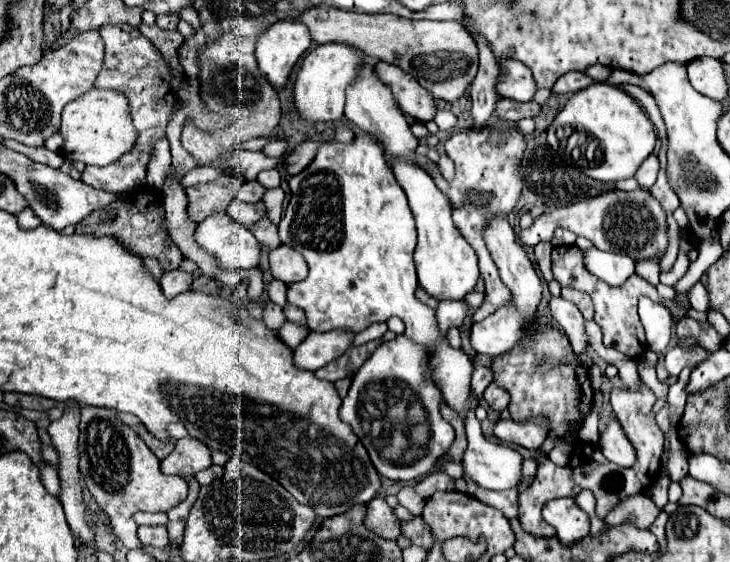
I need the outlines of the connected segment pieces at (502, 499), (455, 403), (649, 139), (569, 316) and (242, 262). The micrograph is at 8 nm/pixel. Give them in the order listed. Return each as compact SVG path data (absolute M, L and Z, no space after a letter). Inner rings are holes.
M463 477L467 483L467 492L471 496L475 496L477 500L501 510L505 514L505 518L517 518L519 516L519 510L517 510L517 490L505 490L505 492L493 492L493 490L485 490L485 488L479 488L479 484L476 484L467 477Z
M369 134L357 136L349 144L321 142L315 162L291 176L289 188L291 200L279 222L279 238L305 256L309 276L287 288L287 302L305 312L307 326L315 332L335 328L361 332L373 322L399 316L405 322L403 334L429 352L431 376L445 404L465 420L473 362L443 338L435 310L415 298L419 286L413 264L415 222L405 192L395 184L377 142Z
M591 84L579 92L575 92L565 108L557 114L551 128L547 129L547 144L563 156L563 149L560 149L560 141L555 136L555 130L561 126L579 126L581 116L585 116L585 132L595 136L601 142L603 148L603 164L587 167L584 173L601 182L617 182L623 178L631 178L637 168L643 164L643 160L653 152L655 148L655 128L647 116L647 112L621 88L611 84ZM573 112L573 118L569 114ZM575 122L575 124L573 124Z
M561 296L551 298L549 306L551 306L551 314L553 314L555 322L567 334L567 338L569 338L569 342L573 346L573 352L583 354L587 350L587 336L583 332L585 320L583 320L579 308L575 308L575 304L571 304L569 300L563 300Z
M213 214L197 226L195 238L201 248L219 260L221 268L255 268L263 248L251 230L245 230L227 214Z

